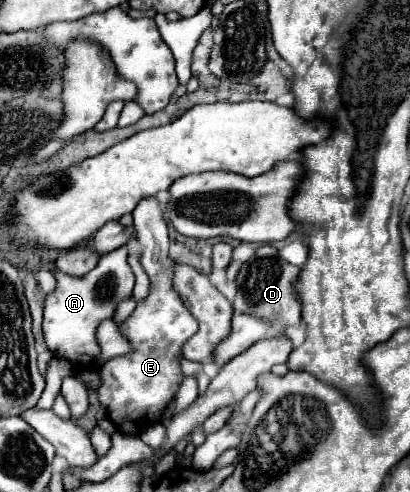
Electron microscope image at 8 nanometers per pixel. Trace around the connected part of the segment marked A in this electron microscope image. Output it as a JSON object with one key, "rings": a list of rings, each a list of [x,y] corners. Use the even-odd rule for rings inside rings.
{"rings":[[[126,246],[114,252],[108,252],[100,256],[100,262],[92,272],[80,278],[58,274],[56,268],[52,268],[58,280],[58,286],[56,286],[56,292],[46,298],[42,334],[50,352],[56,354],[58,358],[70,360],[76,366],[74,368],[76,372],[90,368],[98,356],[98,344],[96,344],[98,324],[104,318],[112,318],[116,304],[122,298],[128,298],[132,294],[134,274],[126,262],[126,256],[128,256]]]}

